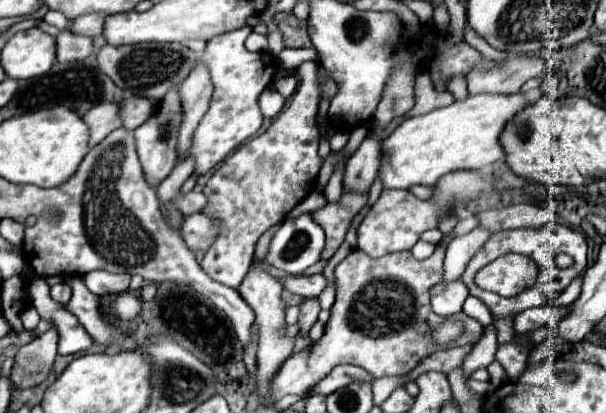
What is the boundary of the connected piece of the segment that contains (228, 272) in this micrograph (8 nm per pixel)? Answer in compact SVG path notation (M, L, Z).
M304 61L298 67L302 83L288 109L284 109L262 135L238 147L216 169L204 187L208 203L202 213L220 221L220 231L214 245L206 251L200 267L218 283L236 289L252 267L258 237L272 225L280 223L288 211L292 211L292 207L314 191L316 177L322 167L322 159L318 155L320 133L316 127L318 103L322 93L332 97L336 91L336 85L330 77L326 77L324 87L316 83L318 71L322 69L318 69L312 61Z

